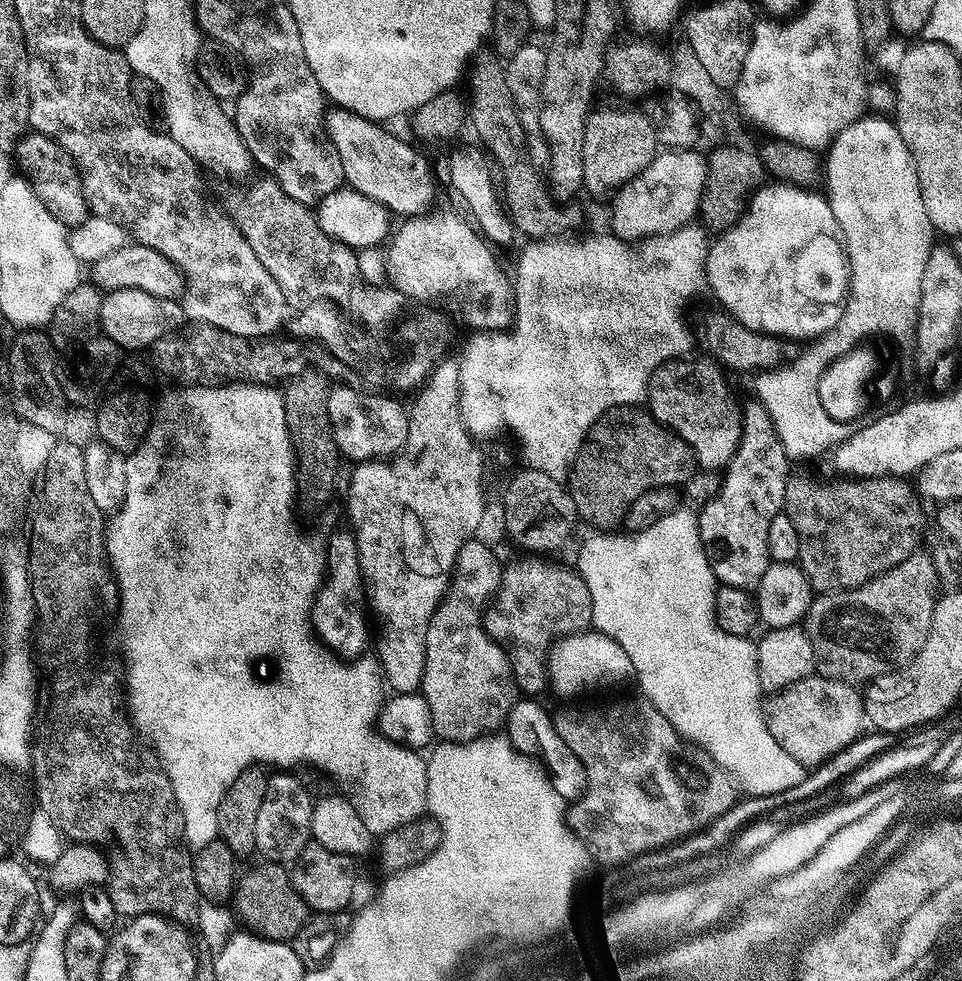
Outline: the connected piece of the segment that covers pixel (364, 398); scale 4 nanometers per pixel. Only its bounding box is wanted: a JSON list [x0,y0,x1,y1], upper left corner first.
[328,386,410,462]

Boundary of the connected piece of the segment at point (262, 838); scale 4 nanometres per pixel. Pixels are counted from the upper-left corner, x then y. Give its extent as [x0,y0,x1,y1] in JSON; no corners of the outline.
[256,774,314,865]

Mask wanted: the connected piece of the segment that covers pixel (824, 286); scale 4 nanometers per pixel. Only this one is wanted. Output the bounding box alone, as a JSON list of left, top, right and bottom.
[707,183,850,342]

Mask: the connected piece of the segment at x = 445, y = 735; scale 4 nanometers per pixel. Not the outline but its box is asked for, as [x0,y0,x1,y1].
[422,538,518,744]

